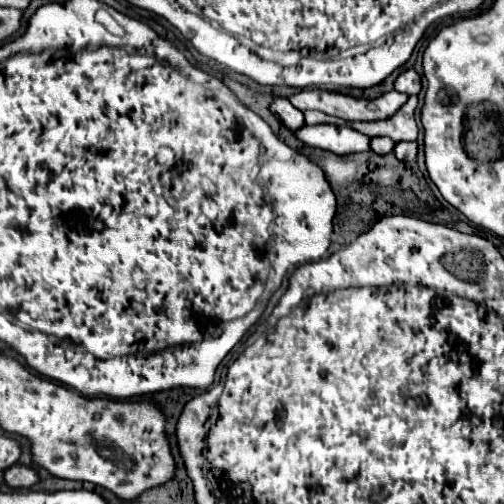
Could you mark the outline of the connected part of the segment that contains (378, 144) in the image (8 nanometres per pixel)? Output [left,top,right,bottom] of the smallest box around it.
[371,139,395,155]

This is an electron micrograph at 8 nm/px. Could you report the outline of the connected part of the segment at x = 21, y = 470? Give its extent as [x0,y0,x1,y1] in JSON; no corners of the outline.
[5,465,39,489]

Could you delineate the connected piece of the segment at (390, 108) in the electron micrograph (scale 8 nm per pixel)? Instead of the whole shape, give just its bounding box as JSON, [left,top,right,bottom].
[289,89,407,121]

